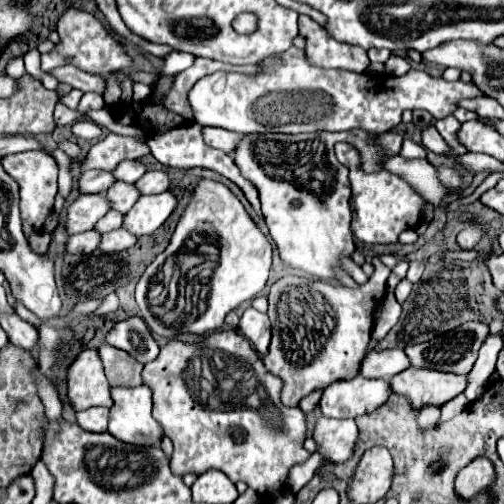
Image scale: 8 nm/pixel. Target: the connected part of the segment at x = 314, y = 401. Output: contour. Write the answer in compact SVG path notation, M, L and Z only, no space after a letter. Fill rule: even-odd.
M317 390L317 392L313 392L313 394L309 394L309 396L305 396L305 398L299 402L299 408L301 408L305 414L313 412L313 410L317 408L317 404L319 404L319 396L321 396L321 392L319 392L319 390Z

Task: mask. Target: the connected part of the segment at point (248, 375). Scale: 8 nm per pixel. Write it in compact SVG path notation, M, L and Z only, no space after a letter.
M215 330L211 332L203 342L197 342L197 344L191 344L191 342L183 342L183 340L169 340L165 346L161 346L161 354L145 364L143 368L143 378L145 378L145 384L153 390L153 418L157 418L157 422L161 422L163 426L163 432L171 438L173 446L175 446L175 452L173 452L173 458L171 458L171 470L173 474L197 474L201 476L203 472L207 472L209 468L217 468L221 472L225 472L233 482L245 482L249 488L253 488L261 498L265 500L273 500L277 492L285 490L287 486L287 480L289 480L289 470L295 466L295 464L303 464L311 452L307 452L303 448L303 442L307 438L307 420L305 420L305 414L299 410L299 408L287 408L283 402L281 402L281 390L283 390L283 380L273 376L265 364L261 362L259 354L251 348L251 342L241 336L237 330Z

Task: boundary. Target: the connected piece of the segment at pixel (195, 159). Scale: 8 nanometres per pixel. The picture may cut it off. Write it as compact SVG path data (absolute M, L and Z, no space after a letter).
M189 124L189 126L179 126L177 130L167 130L167 132L163 132L163 134L155 134L153 138L149 138L149 148L151 148L153 156L155 156L161 164L165 164L165 166L173 166L173 168L203 168L203 166L207 166L209 170L219 172L221 176L225 176L225 178L229 178L231 182L235 182L235 184L243 190L245 198L251 202L251 206L255 208L255 212L261 214L261 208L259 208L259 192L257 192L257 188L253 186L253 182L249 182L247 178L241 178L241 170L237 168L237 164L233 164L233 158L231 158L229 154L207 146L207 144L203 142L201 130L203 130L203 128L201 128L199 124Z

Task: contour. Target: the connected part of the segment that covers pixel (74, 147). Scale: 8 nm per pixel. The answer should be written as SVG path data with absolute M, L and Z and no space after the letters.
M61 140L59 142L59 148L69 156L69 158L73 158L73 160L83 160L83 152L81 152L81 148L79 148L79 144L77 142L71 142L71 140Z

